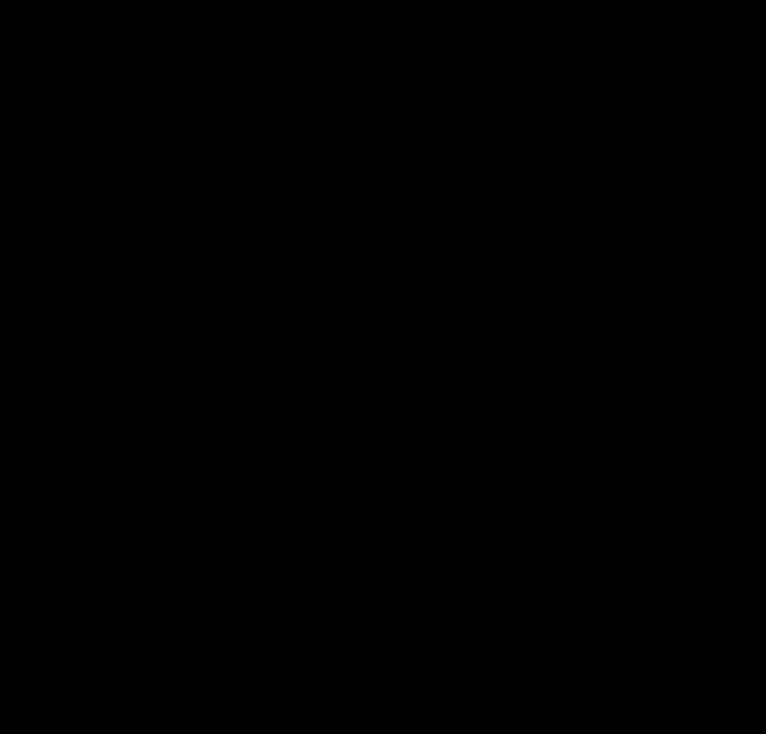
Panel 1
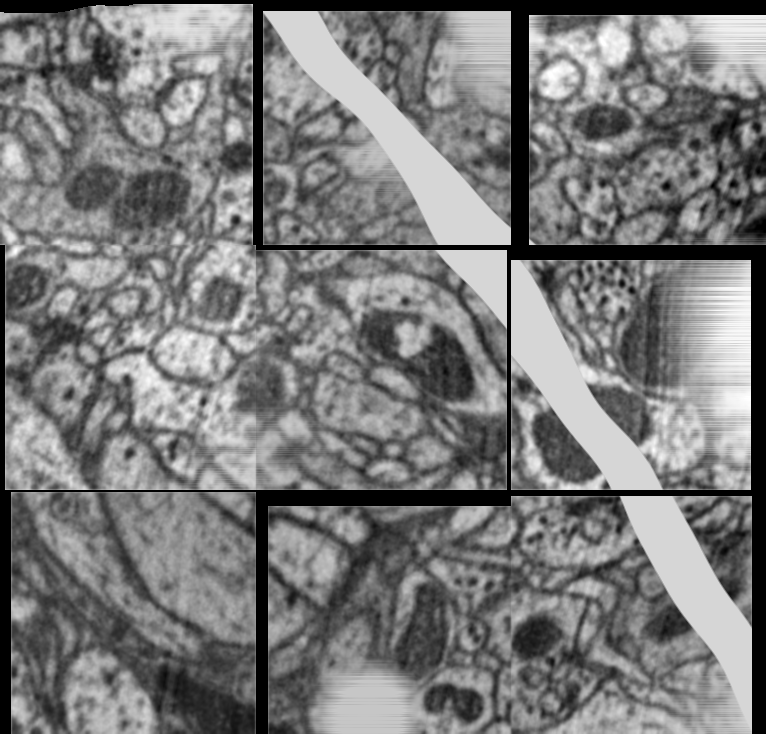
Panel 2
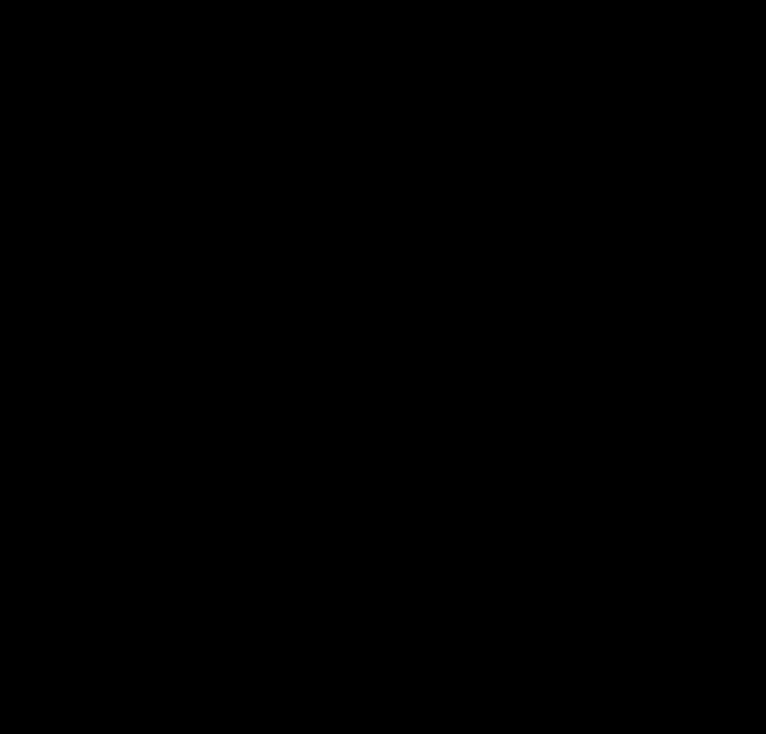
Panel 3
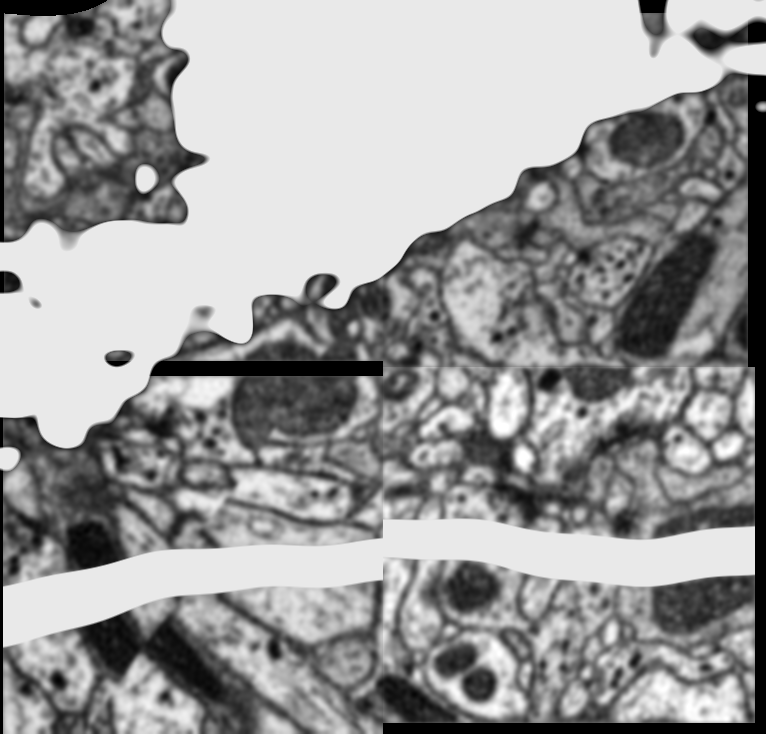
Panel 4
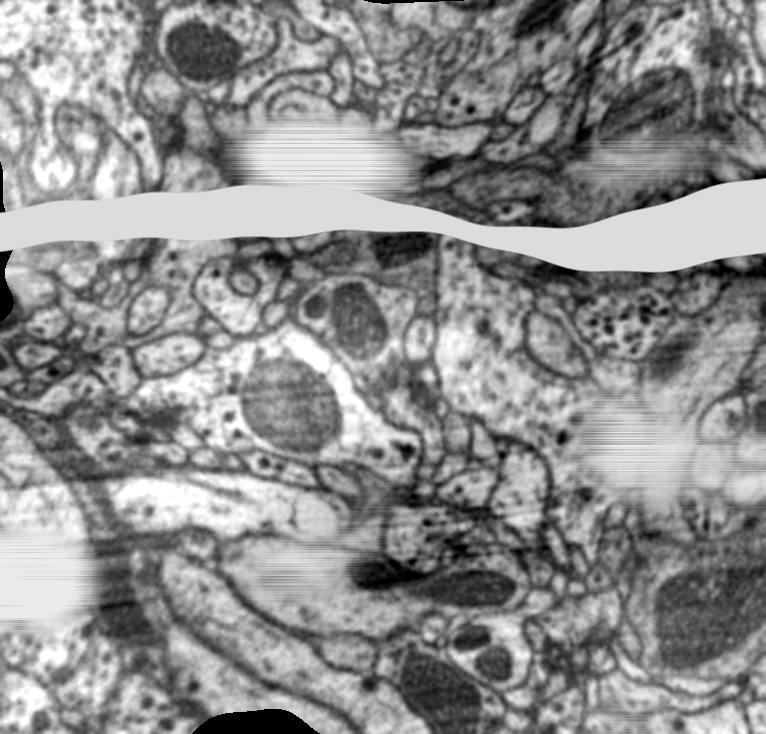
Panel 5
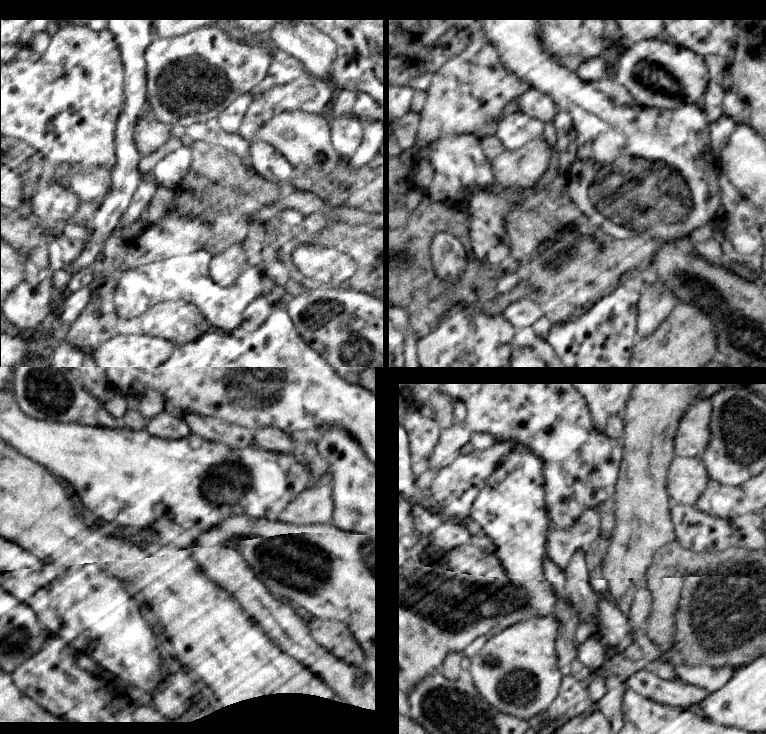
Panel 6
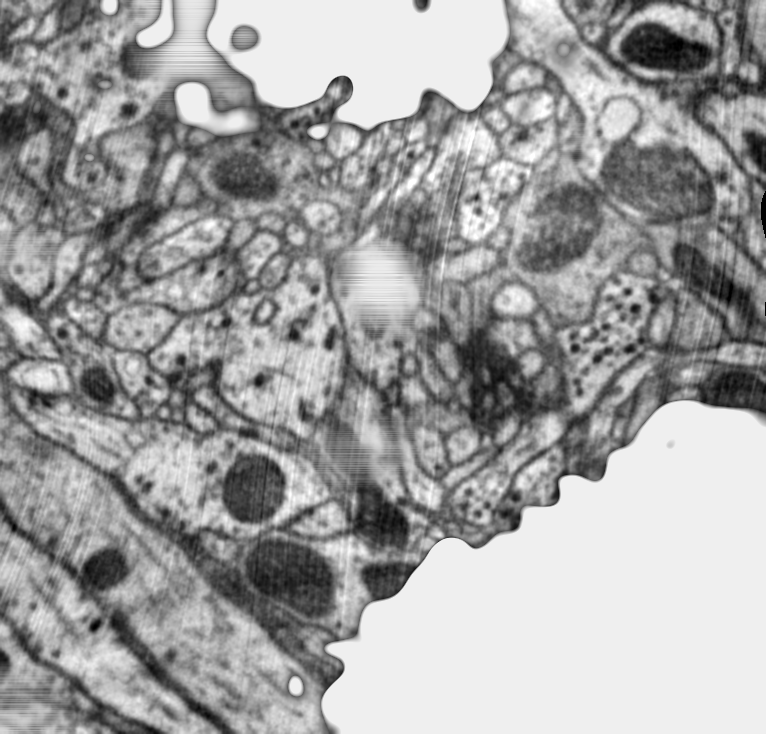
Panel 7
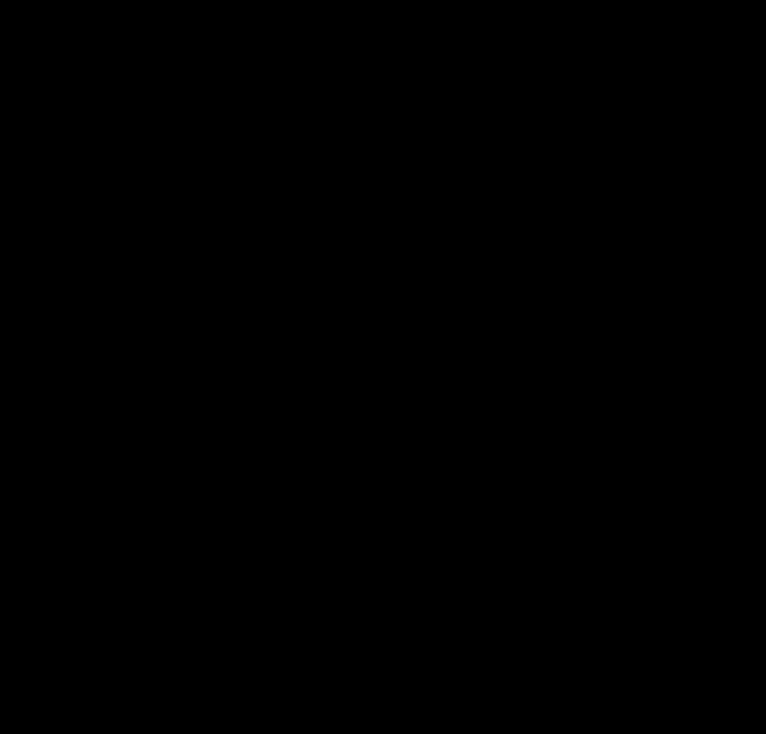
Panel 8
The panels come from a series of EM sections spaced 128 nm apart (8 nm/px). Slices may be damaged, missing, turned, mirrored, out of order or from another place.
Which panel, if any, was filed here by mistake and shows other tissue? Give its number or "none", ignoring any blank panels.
none

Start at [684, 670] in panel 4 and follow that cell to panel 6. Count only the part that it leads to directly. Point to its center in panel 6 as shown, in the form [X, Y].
[675, 694]

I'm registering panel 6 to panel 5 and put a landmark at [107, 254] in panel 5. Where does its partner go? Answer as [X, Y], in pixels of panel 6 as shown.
[95, 238]

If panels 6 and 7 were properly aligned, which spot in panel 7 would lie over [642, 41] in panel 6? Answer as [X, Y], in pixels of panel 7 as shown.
[648, 8]

